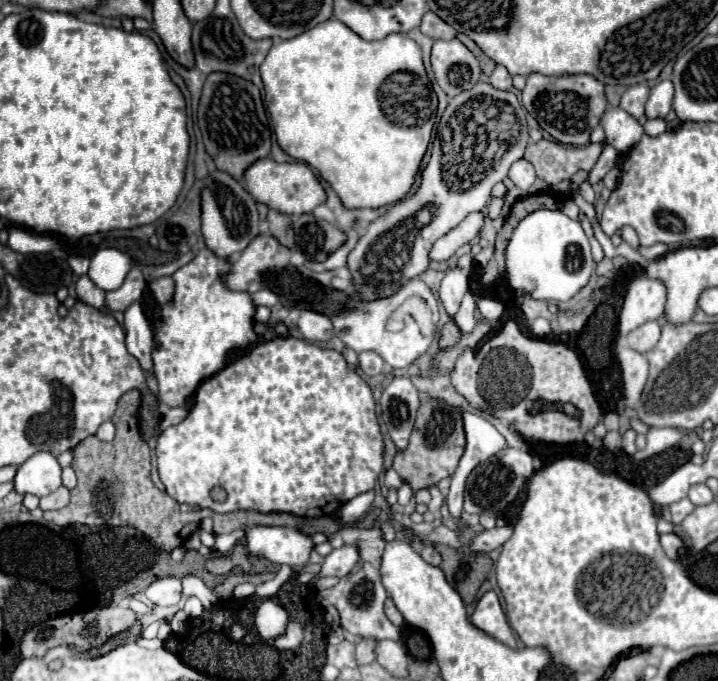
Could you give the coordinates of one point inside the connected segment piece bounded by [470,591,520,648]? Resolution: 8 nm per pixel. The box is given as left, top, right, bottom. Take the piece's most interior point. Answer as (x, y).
(488, 616)

